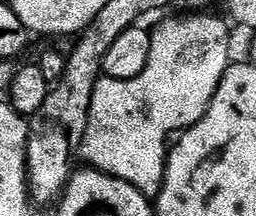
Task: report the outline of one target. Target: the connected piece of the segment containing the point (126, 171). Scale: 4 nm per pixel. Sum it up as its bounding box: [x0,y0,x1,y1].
[81,16,232,198]

